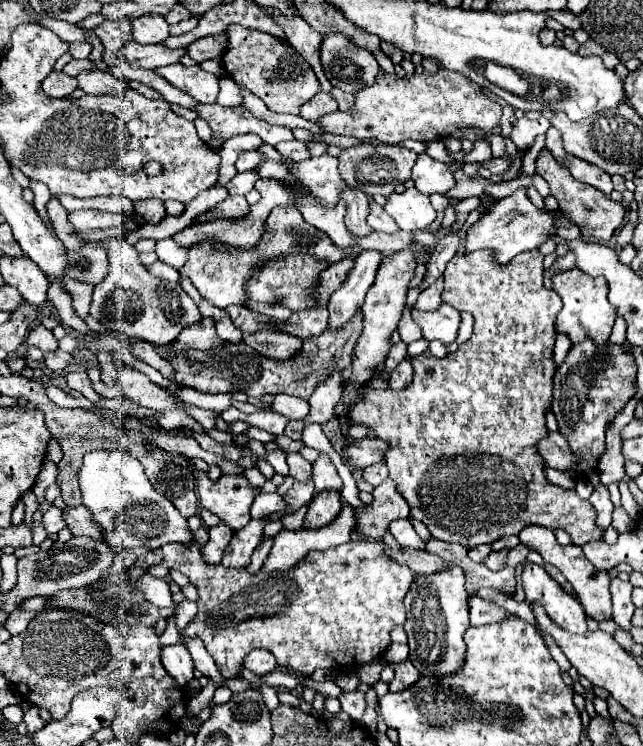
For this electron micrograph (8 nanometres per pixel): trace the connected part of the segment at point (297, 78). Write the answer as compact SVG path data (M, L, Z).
M230 25L226 33L228 33L228 49L222 57L226 73L236 83L242 83L256 97L260 97L270 111L298 115L300 105L320 91L320 83L308 61L300 57L300 53L296 53L296 49L292 49L282 39L240 25Z

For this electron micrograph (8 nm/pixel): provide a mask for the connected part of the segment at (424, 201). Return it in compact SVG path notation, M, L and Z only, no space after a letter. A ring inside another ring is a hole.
M410 187L404 193L392 193L382 209L396 221L402 231L426 229L436 219L436 211L430 205L430 199L416 187Z

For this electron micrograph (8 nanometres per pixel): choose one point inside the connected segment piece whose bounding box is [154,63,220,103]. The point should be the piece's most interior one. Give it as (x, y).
(193, 80)

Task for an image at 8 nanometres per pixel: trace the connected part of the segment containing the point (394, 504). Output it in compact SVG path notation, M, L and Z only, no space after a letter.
M388 477L374 491L374 501L366 509L358 511L356 531L368 535L370 539L378 539L388 529L388 521L408 517L408 503L402 493L396 489L396 483Z

